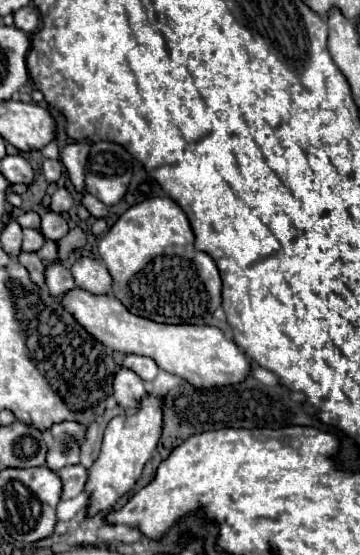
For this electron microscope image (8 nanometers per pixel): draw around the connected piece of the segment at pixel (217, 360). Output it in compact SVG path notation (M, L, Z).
M74 289L68 293L68 297L62 297L62 305L76 317L76 321L80 321L80 325L84 325L84 329L88 329L88 333L92 333L92 337L96 337L106 347L120 353L152 357L160 369L180 375L196 387L240 383L246 379L252 365L246 353L238 349L234 341L226 339L218 327L154 323L132 315L116 297L112 297L112 293L96 297L84 289Z

